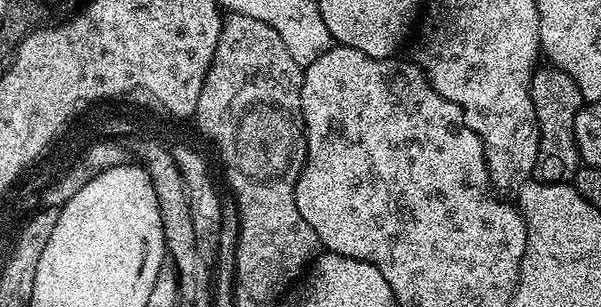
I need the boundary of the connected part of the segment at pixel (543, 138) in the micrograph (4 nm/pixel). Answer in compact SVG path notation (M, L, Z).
M551 65L537 66L532 74L532 104L538 129L535 182L571 184L582 165L578 145L574 141L574 117L578 117L582 109L578 85L574 85L574 81L562 69Z

